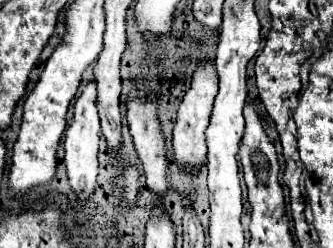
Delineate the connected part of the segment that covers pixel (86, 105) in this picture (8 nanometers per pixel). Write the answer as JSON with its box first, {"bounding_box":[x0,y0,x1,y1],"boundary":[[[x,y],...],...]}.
{"bounding_box":[64,83,100,201],"boundary":[[[86,83],[80,97],[74,103],[74,121],[66,131],[64,139],[64,163],[68,167],[68,181],[74,195],[80,201],[88,201],[90,195],[96,191],[96,175],[98,175],[98,143],[100,143],[100,117],[96,109],[96,85]]]}

